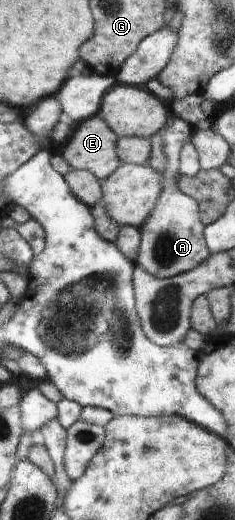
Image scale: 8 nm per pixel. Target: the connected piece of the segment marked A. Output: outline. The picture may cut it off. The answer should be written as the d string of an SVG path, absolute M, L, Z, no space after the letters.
M177 115L169 119L169 123L162 127L159 132L161 143L163 143L163 155L167 159L165 171L161 173L161 197L157 202L156 209L149 214L148 221L140 229L140 246L138 249L137 263L149 275L159 278L170 278L179 274L184 274L195 269L201 263L209 259L209 248L205 247L203 239L203 225L201 225L201 213L198 203L193 197L183 195L177 187L177 177L179 177L179 153L181 147L189 141L191 137L191 127L184 119Z

